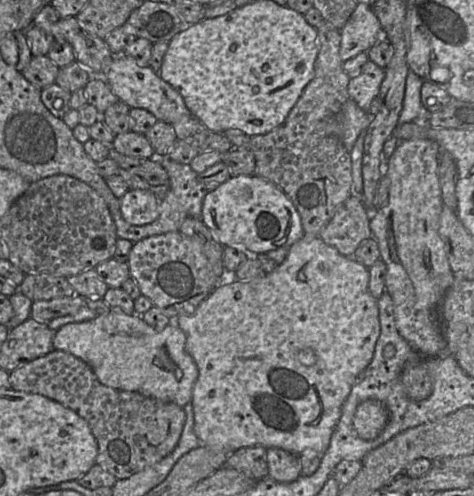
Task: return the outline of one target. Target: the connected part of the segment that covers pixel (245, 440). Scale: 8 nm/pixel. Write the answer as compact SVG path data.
M304 235L290 246L284 261L272 272L250 280L235 279L228 284L219 284L198 306L193 314L182 314L174 323L186 335L186 351L198 368L198 377L193 387L191 403L194 412L194 432L202 445L215 451L231 454L252 446L281 448L298 456L307 448L323 454L340 417L342 406L350 394L356 376L369 365L380 335L378 299L368 288L369 269L352 257L342 255L336 248L327 245L319 236Z

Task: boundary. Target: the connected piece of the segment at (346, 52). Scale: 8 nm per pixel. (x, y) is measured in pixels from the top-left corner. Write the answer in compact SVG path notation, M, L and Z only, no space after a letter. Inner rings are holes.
M358 3L341 29L340 58L343 63L368 50L382 38L382 27L369 4Z

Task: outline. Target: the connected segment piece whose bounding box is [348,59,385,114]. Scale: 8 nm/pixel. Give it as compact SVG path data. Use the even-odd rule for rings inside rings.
M368 60L359 76L351 78L348 85L348 96L366 113L370 113L372 99L380 93L381 83L385 77L385 69L372 60Z

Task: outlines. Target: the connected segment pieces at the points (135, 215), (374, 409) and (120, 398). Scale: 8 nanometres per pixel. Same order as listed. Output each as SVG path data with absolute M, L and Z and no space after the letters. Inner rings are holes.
M128 189L120 198L123 219L131 225L141 226L153 222L159 215L160 198L143 189Z
M376 399L361 402L353 417L353 427L364 440L375 439L385 428L389 420L386 406Z
M56 349L9 372L9 382L14 390L41 394L84 418L97 440L96 464L117 479L127 479L169 455L179 442L186 420L183 407L106 386L83 360Z

